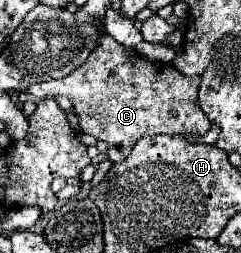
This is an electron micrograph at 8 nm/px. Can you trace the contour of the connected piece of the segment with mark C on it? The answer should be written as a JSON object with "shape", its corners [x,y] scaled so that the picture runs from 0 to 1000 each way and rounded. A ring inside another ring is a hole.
{"shape":[[[432,138],[398,209],[340,265],[257,312],[124,336],[108,368],[158,391],[274,375],[332,470],[332,510],[432,557],[448,573],[440,628],[490,644],[606,534],[846,534],[871,510],[871,478],[813,415],[822,336],[830,304],[755,296],[705,249],[622,241],[556,194],[506,186],[456,138]]]}

